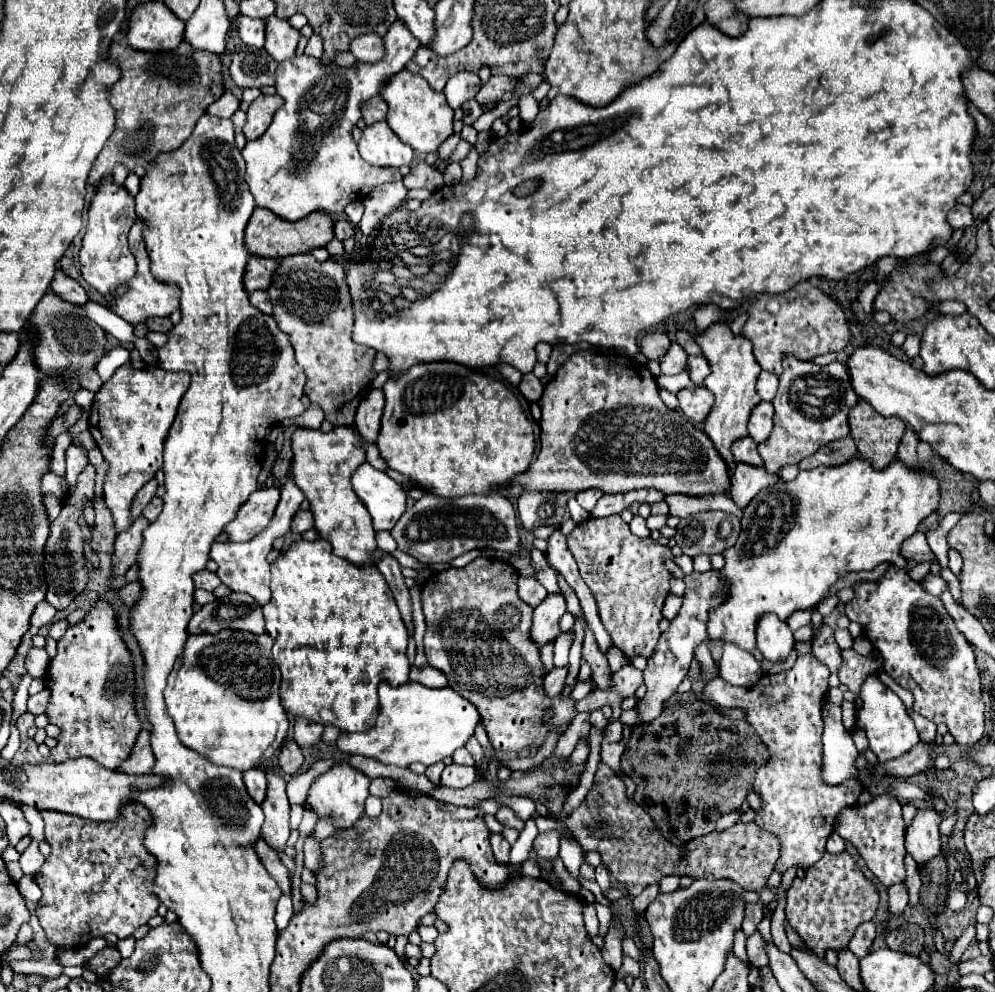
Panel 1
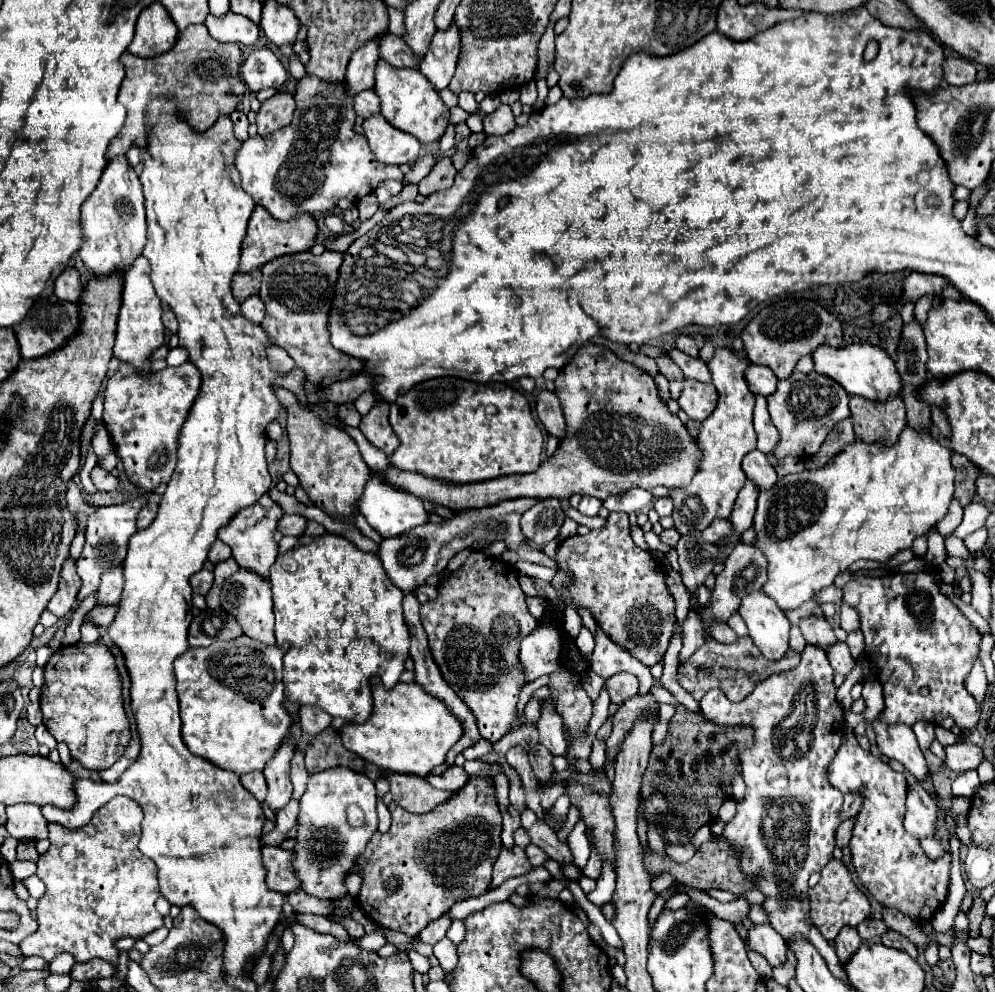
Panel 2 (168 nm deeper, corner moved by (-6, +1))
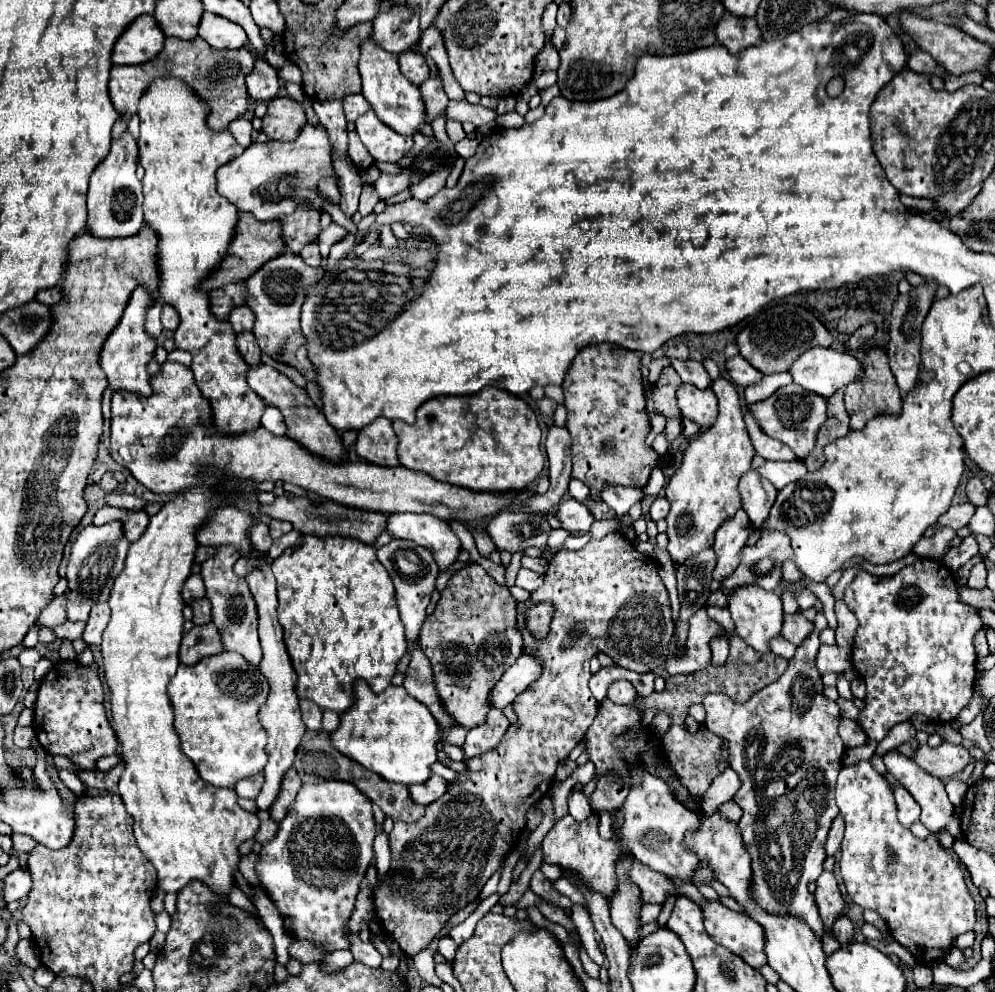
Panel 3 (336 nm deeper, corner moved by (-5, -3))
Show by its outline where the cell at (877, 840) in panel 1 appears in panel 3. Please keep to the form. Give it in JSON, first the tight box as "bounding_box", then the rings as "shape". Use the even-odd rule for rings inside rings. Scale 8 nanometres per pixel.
{"bounding_box":[836,762,976,964],"shape":[[[860,762],[858,766],[846,766],[840,770],[836,784],[836,806],[840,808],[840,816],[846,824],[840,848],[840,874],[852,902],[862,908],[876,910],[886,920],[892,938],[908,948],[920,964],[942,960],[954,946],[956,936],[974,930],[976,924],[976,904],[958,862],[940,846],[938,834],[920,840],[896,820],[892,788],[888,780],[870,766],[870,762]]]}

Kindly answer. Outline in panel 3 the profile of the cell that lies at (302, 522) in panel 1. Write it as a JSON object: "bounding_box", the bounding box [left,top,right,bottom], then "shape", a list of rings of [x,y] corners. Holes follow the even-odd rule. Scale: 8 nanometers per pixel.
{"bounding_box":[270,520,292,540],"shape":[[[272,520],[270,522],[270,536],[276,540],[276,538],[280,538],[280,536],[284,536],[286,532],[290,532],[292,530],[292,524],[288,524],[288,522],[282,522],[282,520]]]}

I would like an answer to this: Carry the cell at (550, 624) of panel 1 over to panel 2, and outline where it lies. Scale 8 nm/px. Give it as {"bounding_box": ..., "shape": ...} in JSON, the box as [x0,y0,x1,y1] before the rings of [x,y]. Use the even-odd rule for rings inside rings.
{"bounding_box":[519,620,563,682],"shape":[[[555,620],[547,624],[539,624],[535,632],[523,638],[519,660],[523,664],[527,682],[533,682],[543,674],[551,674],[559,668],[561,642],[563,642],[561,626]]]}

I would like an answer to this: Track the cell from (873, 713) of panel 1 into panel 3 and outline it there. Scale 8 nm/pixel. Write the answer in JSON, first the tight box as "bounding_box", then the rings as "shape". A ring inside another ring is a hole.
{"bounding_box":[884,750,962,838],"shape":[[[890,750],[890,752],[884,756],[884,762],[886,762],[888,772],[912,794],[912,798],[914,798],[914,800],[918,802],[918,806],[922,808],[920,822],[922,822],[930,832],[938,832],[938,830],[944,828],[944,830],[946,830],[948,834],[952,834],[954,838],[962,836],[962,832],[960,832],[960,820],[954,820],[954,818],[952,818],[954,806],[952,806],[952,802],[948,800],[948,794],[946,794],[946,790],[944,790],[944,782],[942,782],[940,778],[928,776],[928,772],[924,774],[922,768],[916,768],[916,764],[914,764],[910,758],[898,754],[896,750]]]}

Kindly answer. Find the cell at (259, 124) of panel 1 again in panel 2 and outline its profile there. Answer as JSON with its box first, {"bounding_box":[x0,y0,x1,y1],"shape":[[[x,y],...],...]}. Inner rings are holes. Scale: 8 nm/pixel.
{"bounding_box":[257,92,295,136],"shape":[[[279,92],[273,98],[265,100],[257,112],[257,132],[259,136],[267,136],[277,128],[291,122],[295,112],[295,100],[289,92]]]}

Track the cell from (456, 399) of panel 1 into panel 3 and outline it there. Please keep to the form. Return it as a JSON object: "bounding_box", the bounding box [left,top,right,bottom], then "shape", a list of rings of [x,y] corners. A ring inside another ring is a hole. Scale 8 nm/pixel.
{"bounding_box":[392,386,544,492],"shape":[[[488,386],[482,392],[468,396],[468,408],[464,396],[438,396],[418,408],[416,422],[412,426],[400,420],[392,424],[398,436],[400,464],[410,470],[426,472],[438,482],[448,482],[474,492],[524,490],[540,476],[544,468],[544,458],[540,452],[542,430],[538,426],[536,414],[522,398],[510,396],[508,392],[502,392],[494,386]]]}

